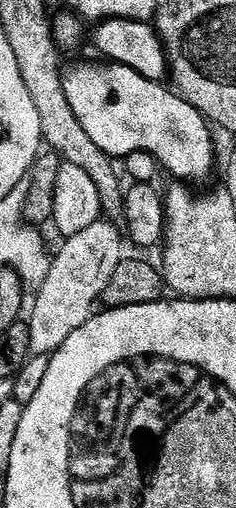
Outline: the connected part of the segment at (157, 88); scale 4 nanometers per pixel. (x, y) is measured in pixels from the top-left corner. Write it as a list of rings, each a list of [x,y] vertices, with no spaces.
[[[114,61],[98,62],[79,63],[62,72],[65,98],[93,145],[112,157],[126,157],[144,151],[152,155],[164,172],[167,170],[171,175],[187,175],[186,182],[191,185],[201,182],[210,173],[215,154],[212,128],[202,113],[193,109],[193,105],[184,101],[170,86],[162,87],[162,82],[146,79],[141,73]]]

